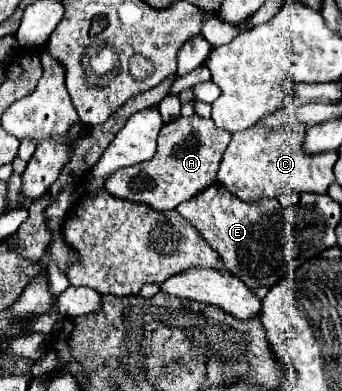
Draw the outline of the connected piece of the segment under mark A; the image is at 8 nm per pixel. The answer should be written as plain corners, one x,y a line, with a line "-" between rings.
196,114
192,118
182,116
162,126
158,132
158,148
152,160
112,172
104,180
104,188
122,200
142,202
160,212
174,210
178,204
194,198
216,182
218,166
224,150
230,144
230,138
232,136
214,126
210,118
200,118

